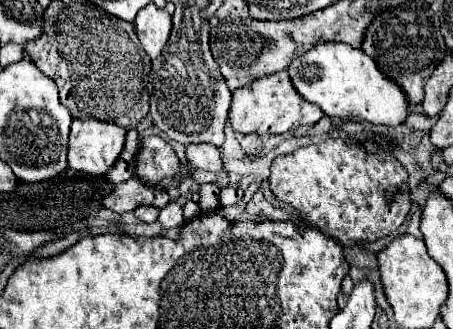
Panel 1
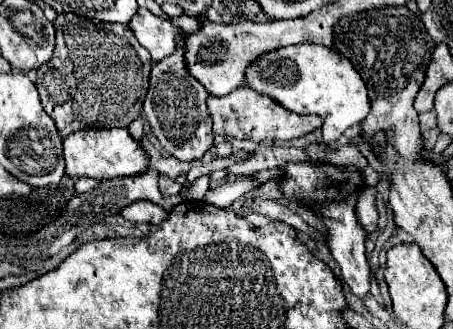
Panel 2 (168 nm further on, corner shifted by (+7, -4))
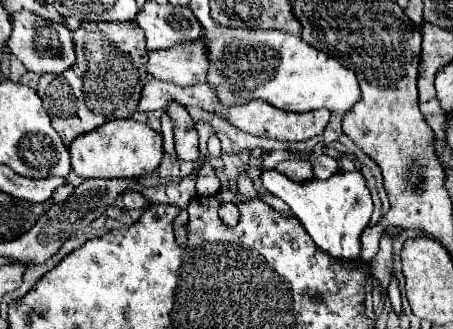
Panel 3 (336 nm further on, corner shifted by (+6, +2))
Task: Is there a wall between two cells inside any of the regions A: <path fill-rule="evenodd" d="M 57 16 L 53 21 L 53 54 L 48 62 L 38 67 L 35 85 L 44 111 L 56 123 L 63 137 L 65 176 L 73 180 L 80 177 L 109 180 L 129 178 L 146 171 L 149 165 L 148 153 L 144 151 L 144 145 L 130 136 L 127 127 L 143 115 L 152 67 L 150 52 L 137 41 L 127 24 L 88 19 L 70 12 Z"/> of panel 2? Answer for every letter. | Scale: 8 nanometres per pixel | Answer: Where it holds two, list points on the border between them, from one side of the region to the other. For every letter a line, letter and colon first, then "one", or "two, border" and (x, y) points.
A: two, border (126, 128), (122, 126), (81, 128), (68, 133), (63, 138)

